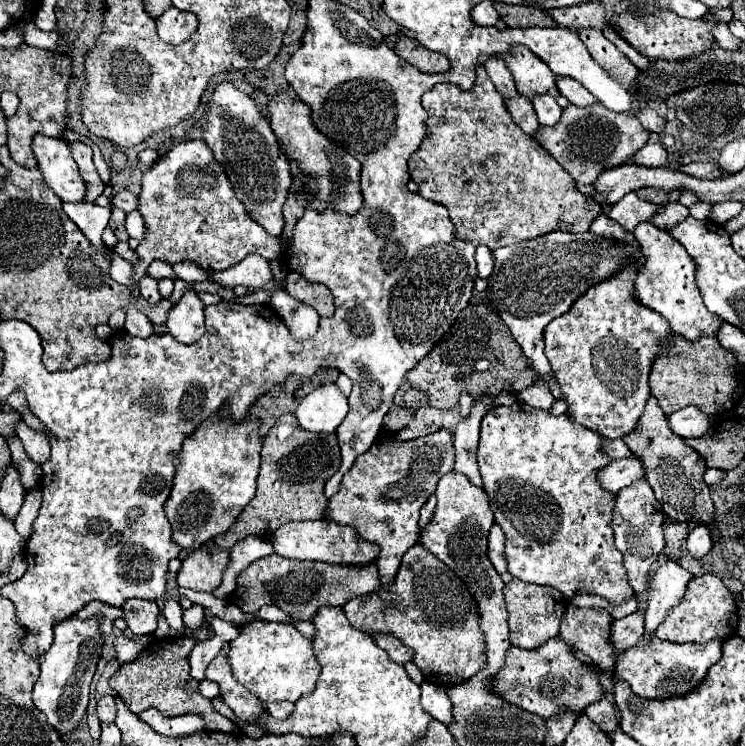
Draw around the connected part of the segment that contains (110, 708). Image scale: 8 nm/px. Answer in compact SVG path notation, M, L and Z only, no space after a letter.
M101 697L97 703L97 717L101 723L113 723L117 715L117 705L113 697Z

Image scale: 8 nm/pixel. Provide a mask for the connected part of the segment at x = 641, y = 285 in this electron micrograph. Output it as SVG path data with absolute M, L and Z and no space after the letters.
M639 223L633 235L643 255L647 257L645 269L635 277L635 299L643 307L665 317L671 331L689 341L703 335L715 335L715 329L719 329L719 323L723 323L723 319L711 315L703 305L701 293L695 287L695 263L687 255L687 251L683 251L683 245L671 239L671 235L667 235L663 229L657 229L653 223Z

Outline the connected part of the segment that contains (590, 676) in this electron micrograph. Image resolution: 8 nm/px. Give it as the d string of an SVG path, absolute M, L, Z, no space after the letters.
M553 637L531 651L511 647L507 651L507 665L493 679L491 687L509 703L549 719L567 709L583 713L591 703L601 701L605 697L605 689L599 683L599 675L601 669L597 665L583 663L561 637Z

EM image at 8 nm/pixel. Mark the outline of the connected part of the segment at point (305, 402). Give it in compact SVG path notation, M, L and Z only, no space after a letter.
M323 385L302 399L295 417L305 431L333 433L347 411L347 397L335 385Z

